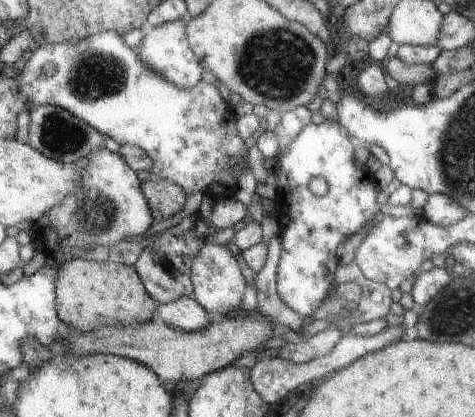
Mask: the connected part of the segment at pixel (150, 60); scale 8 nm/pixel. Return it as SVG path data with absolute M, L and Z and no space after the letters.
M179 17L160 24L158 27L153 27L134 46L138 59L150 71L157 73L162 79L180 89L193 88L201 79L201 73L204 71L186 41L185 25L188 23L186 20L187 17Z

